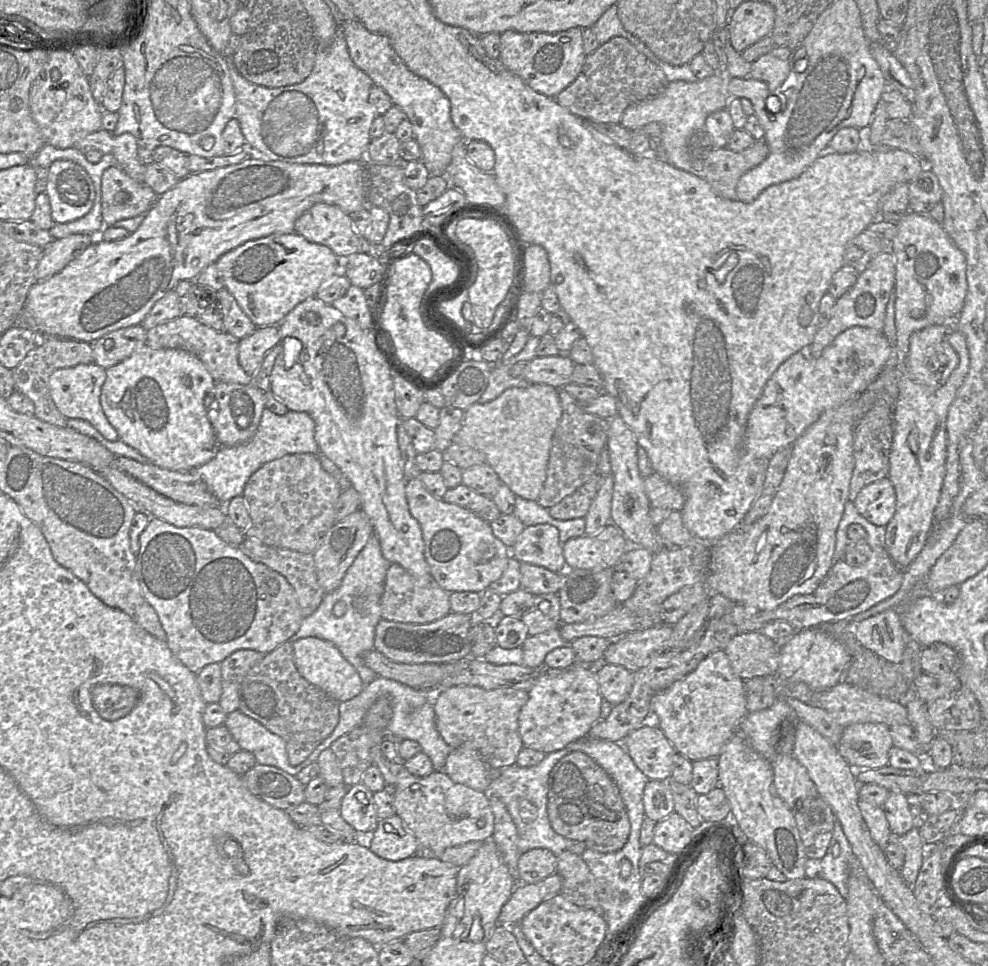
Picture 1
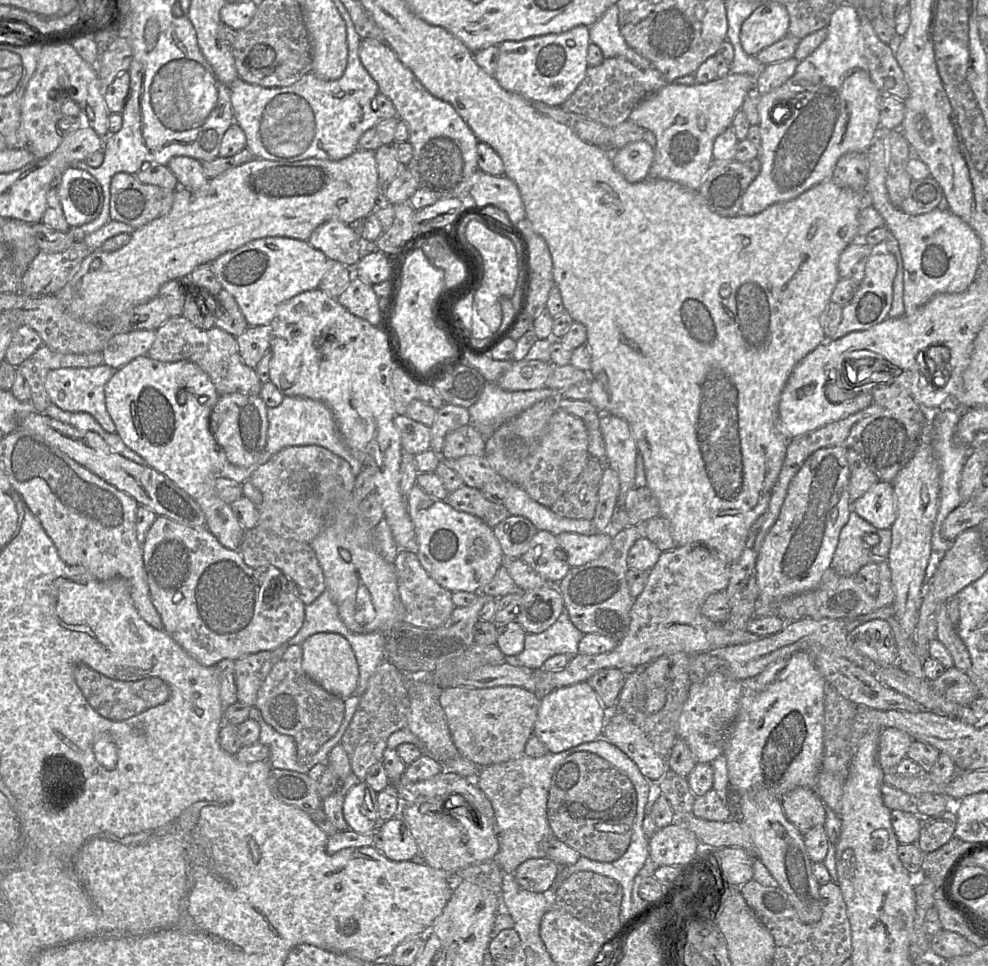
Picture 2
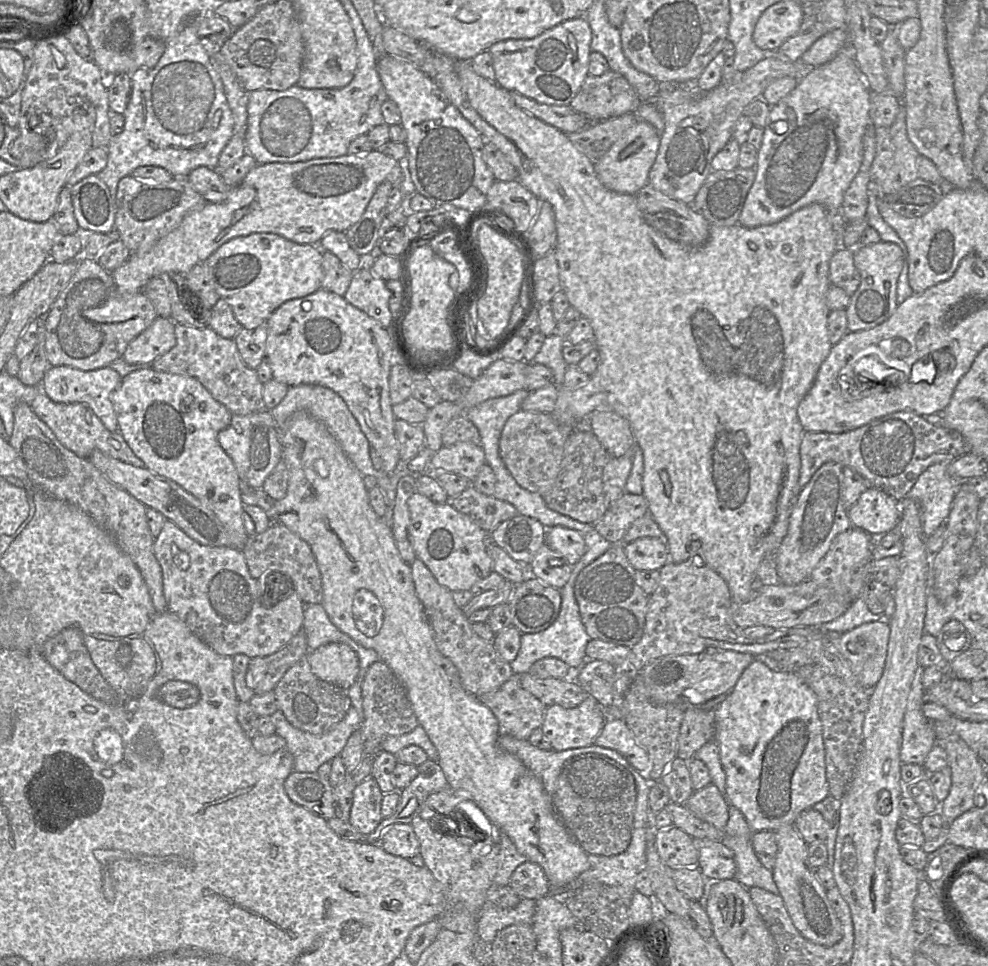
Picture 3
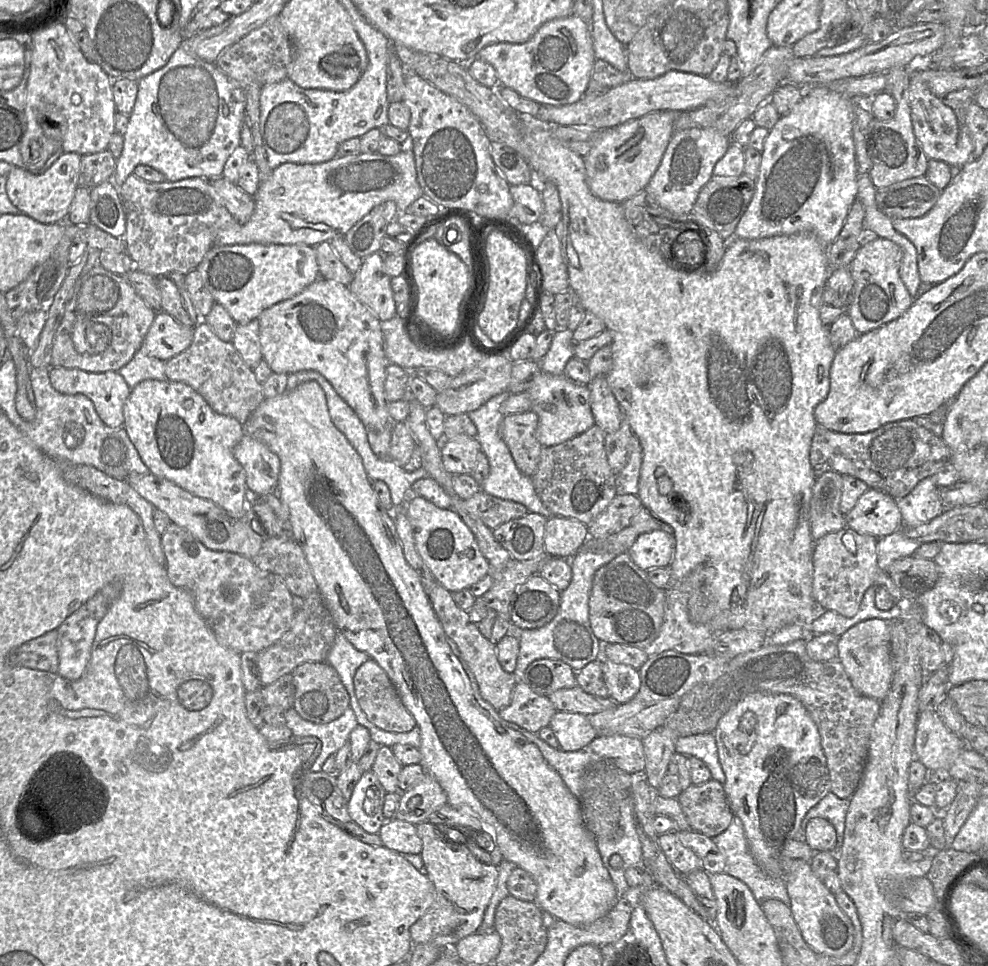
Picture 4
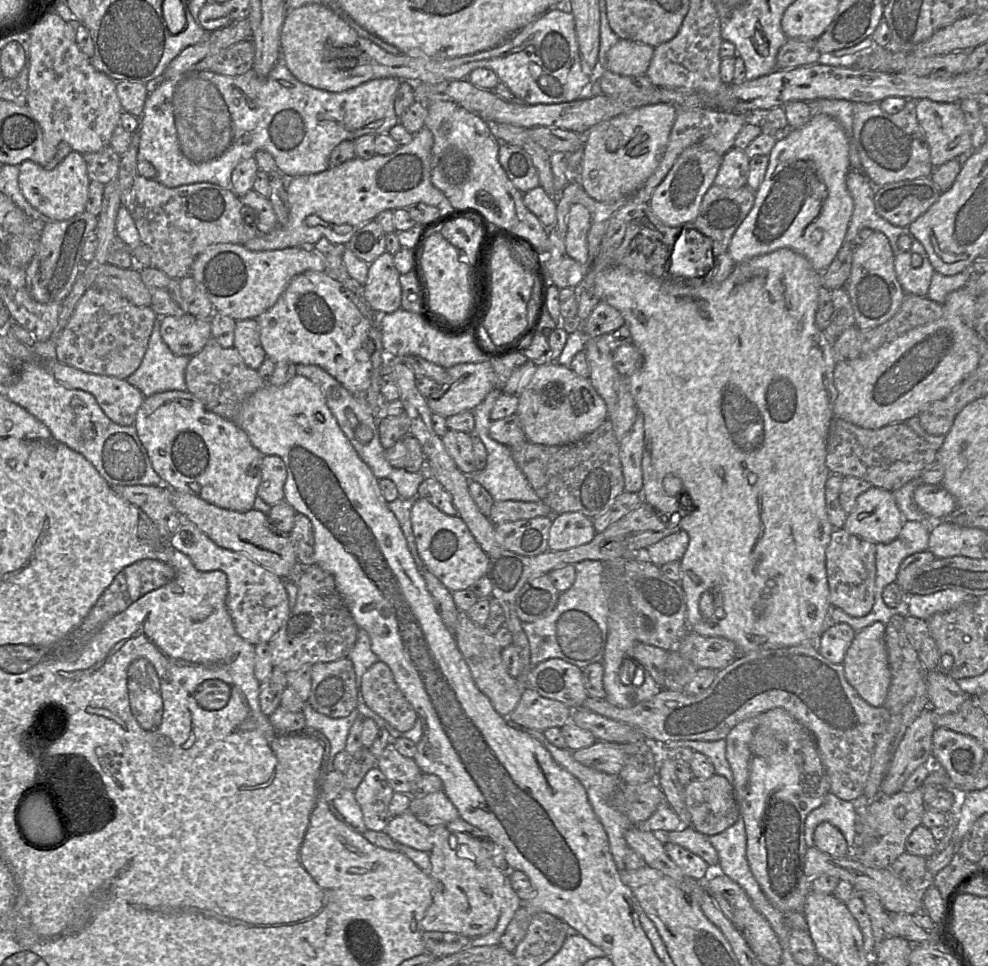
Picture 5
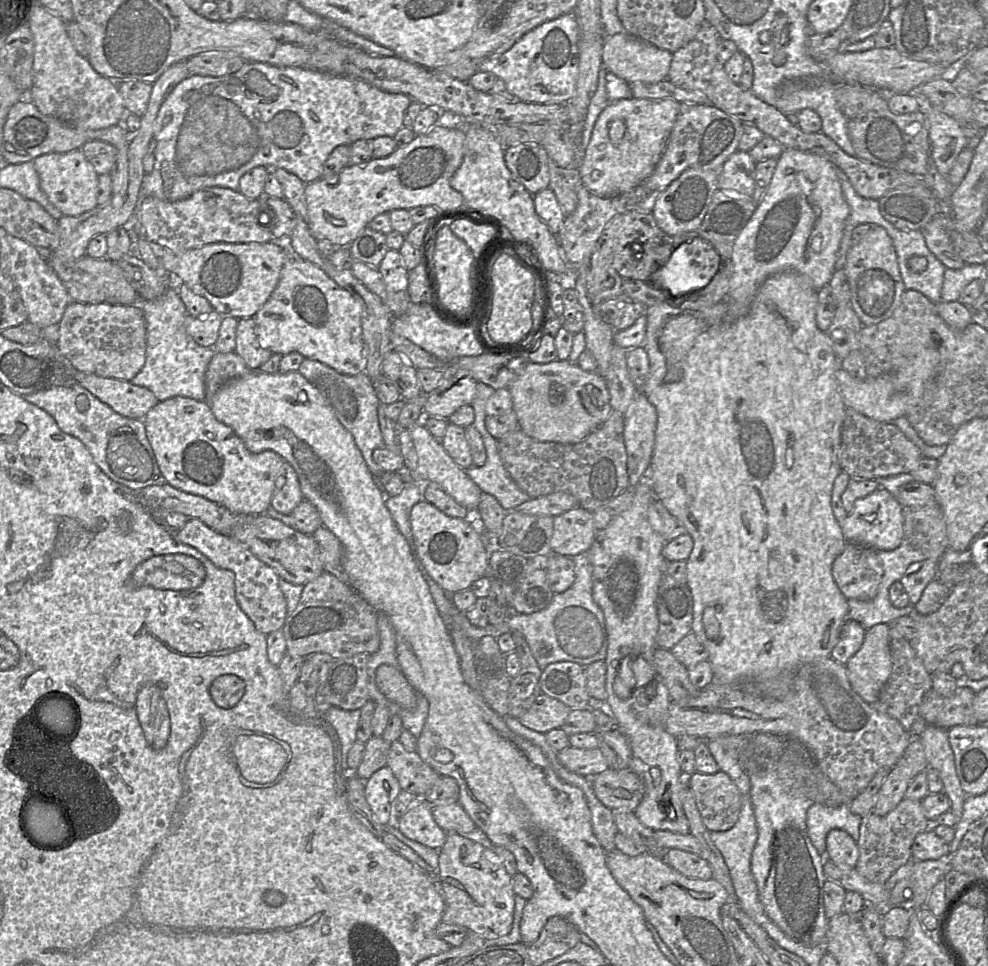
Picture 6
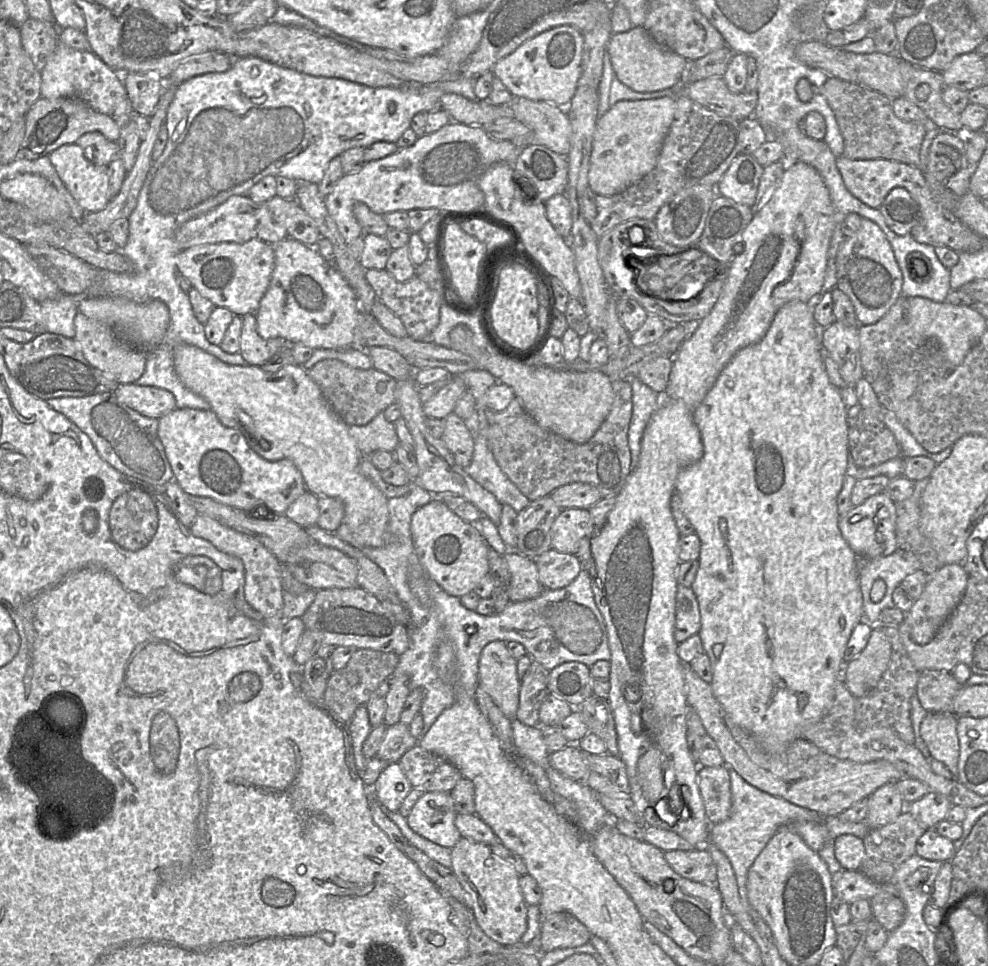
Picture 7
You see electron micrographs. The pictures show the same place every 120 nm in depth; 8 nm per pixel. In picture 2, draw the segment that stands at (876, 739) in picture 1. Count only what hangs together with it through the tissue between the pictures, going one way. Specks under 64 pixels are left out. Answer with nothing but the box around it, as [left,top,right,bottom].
[879,727,913,771]

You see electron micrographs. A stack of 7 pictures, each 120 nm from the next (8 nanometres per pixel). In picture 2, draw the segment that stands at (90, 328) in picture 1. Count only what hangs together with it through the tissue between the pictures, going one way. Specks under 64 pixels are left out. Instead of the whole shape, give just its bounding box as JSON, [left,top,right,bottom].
[56,149,394,326]

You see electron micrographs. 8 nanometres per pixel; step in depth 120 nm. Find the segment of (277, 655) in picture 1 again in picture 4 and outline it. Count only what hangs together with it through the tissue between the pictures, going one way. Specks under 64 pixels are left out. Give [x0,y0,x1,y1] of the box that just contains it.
[292,662,350,724]

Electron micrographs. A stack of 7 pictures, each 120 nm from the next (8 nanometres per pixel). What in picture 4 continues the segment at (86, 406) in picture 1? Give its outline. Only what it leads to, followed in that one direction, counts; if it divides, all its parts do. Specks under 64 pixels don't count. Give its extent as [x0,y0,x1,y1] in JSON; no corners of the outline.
[49,367,131,428]

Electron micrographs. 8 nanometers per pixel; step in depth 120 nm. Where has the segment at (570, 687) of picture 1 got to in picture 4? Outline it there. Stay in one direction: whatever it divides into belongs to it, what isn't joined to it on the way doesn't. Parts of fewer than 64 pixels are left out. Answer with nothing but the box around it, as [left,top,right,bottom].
[549,711,598,751]

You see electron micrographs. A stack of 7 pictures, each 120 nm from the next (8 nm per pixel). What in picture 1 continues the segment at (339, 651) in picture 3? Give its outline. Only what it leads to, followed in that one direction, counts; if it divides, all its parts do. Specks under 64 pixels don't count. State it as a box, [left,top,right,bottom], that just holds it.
[292,637,365,702]

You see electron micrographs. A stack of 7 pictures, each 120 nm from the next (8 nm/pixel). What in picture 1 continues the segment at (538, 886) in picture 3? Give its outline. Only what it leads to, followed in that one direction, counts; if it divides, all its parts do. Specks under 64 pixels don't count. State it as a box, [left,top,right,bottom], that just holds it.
[518,848,557,883]

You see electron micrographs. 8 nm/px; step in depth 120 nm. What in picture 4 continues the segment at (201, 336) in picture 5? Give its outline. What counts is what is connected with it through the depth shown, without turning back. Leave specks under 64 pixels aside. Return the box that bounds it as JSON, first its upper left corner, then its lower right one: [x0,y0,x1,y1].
[140,311,194,361]

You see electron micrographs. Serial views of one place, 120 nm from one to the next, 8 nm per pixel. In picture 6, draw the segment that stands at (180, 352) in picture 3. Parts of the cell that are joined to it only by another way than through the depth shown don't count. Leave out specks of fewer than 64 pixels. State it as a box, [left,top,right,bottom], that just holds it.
[205,351,252,399]

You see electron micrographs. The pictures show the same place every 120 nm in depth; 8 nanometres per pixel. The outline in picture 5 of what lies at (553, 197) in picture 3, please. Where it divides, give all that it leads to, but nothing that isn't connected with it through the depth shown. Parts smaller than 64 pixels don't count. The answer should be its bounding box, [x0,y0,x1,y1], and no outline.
[516,204,837,656]

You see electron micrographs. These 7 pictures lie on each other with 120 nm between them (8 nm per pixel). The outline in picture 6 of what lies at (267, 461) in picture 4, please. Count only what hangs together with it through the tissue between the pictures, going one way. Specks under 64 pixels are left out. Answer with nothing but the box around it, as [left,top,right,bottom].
[271,461,304,515]

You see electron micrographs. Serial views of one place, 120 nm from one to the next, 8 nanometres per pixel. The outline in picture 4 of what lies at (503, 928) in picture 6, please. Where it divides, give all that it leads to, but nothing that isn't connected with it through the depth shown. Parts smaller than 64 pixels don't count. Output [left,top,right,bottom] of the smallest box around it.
[410,821,499,949]

